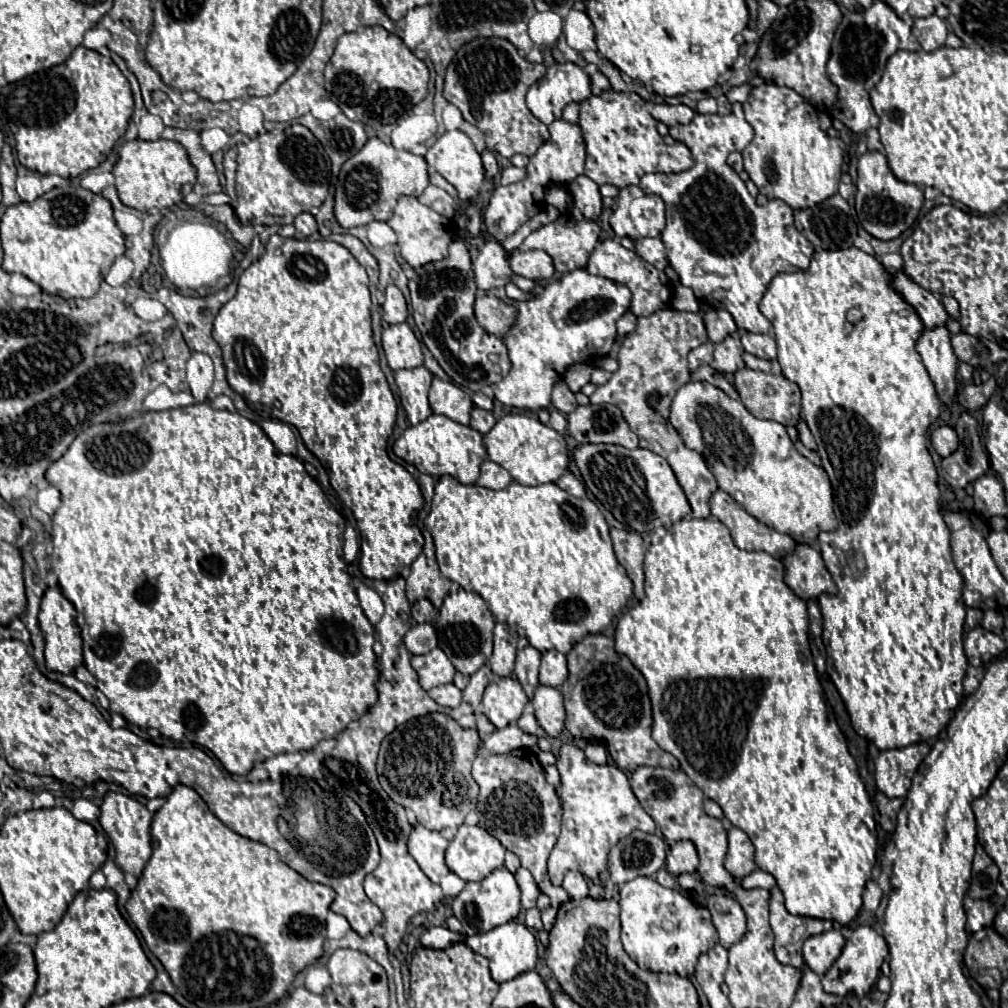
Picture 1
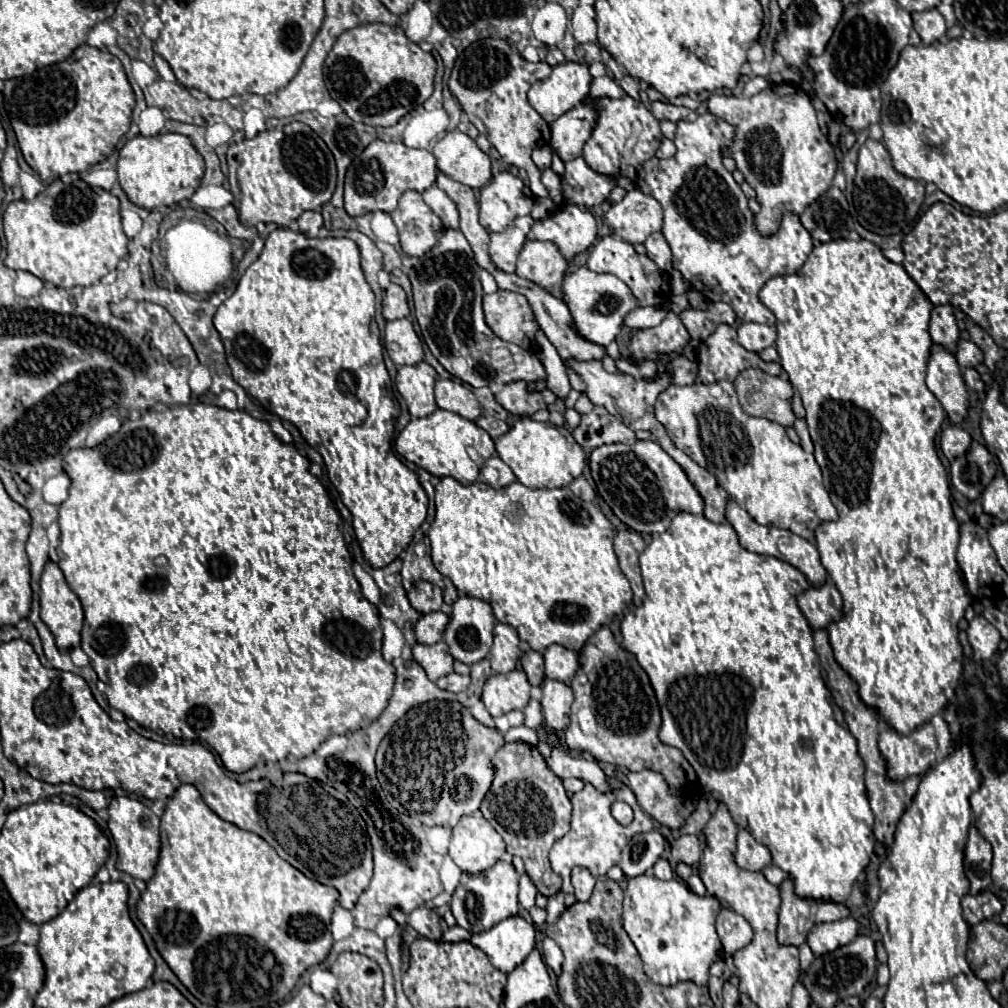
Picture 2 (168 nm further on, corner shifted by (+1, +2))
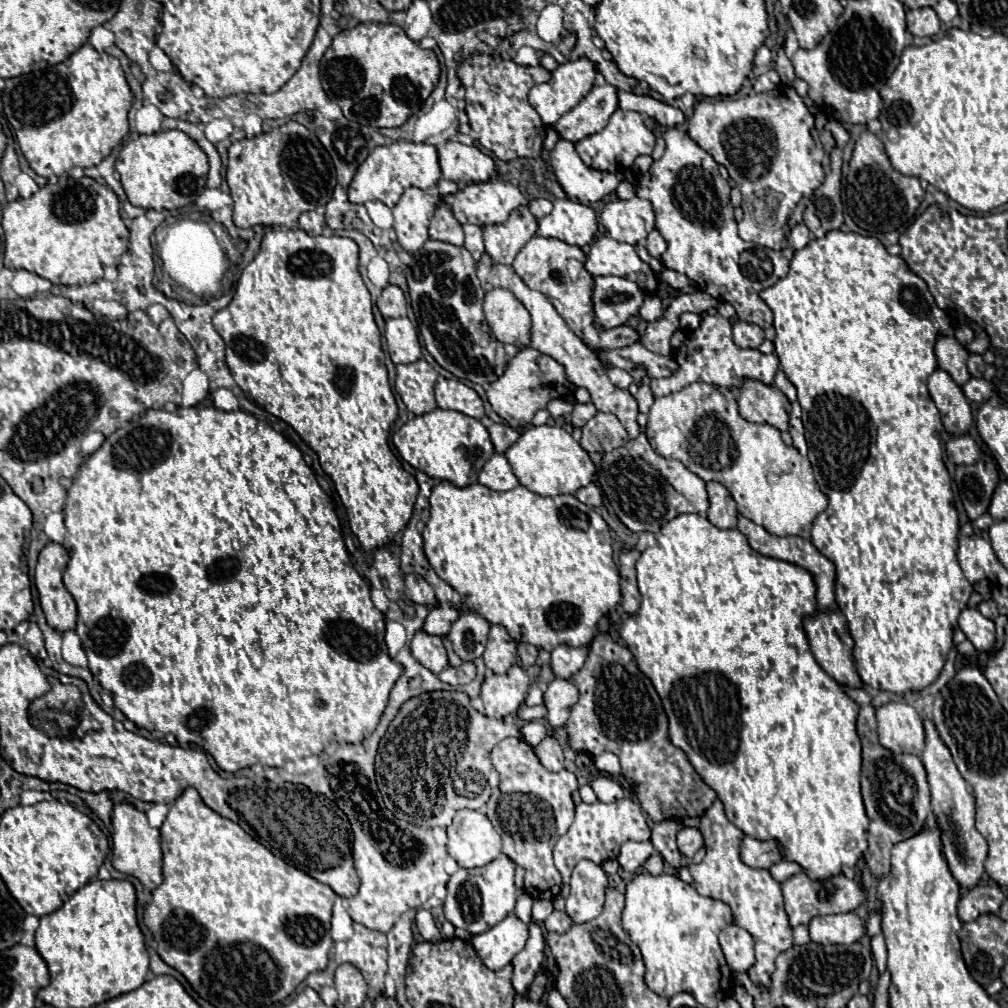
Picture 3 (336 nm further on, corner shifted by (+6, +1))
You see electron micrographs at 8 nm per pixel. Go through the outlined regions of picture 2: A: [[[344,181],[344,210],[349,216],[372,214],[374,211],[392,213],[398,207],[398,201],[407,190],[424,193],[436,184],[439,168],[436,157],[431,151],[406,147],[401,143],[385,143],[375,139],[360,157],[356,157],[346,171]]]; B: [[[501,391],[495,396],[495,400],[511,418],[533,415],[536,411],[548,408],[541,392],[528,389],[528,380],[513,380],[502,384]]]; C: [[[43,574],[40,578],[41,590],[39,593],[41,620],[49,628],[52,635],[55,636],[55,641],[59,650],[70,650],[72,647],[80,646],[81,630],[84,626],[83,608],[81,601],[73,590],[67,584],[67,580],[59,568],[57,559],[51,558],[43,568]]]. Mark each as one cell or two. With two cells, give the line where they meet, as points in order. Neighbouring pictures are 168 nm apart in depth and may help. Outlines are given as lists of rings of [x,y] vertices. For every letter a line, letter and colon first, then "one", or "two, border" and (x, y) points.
A: one
B: one
C: one

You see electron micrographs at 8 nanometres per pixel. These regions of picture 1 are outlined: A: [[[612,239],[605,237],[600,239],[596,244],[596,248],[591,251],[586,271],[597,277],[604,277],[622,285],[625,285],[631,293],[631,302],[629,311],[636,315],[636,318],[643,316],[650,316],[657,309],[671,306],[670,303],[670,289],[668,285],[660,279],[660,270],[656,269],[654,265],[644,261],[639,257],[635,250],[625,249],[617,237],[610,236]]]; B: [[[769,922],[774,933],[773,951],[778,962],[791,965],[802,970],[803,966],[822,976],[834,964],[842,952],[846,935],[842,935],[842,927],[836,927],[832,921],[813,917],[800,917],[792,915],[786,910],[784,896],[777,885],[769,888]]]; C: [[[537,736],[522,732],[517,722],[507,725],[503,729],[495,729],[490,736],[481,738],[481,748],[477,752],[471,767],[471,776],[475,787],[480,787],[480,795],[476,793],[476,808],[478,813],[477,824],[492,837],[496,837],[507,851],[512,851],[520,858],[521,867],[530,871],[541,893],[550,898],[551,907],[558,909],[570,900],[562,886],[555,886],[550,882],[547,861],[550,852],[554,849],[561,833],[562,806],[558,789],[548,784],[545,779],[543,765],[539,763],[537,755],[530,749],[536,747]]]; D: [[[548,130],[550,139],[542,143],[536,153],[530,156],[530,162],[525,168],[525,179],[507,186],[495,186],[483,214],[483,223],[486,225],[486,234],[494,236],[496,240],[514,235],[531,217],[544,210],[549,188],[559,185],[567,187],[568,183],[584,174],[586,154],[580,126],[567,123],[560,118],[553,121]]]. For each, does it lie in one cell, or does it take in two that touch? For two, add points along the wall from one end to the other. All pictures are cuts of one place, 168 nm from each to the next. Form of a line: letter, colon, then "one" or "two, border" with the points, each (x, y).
A: one
B: two, border (835, 926), (810, 936), (802, 944), (801, 954), (804, 965)
C: two, border (480, 749), (484, 749), (488, 753), (506, 753), (522, 747), (529, 749)
D: one

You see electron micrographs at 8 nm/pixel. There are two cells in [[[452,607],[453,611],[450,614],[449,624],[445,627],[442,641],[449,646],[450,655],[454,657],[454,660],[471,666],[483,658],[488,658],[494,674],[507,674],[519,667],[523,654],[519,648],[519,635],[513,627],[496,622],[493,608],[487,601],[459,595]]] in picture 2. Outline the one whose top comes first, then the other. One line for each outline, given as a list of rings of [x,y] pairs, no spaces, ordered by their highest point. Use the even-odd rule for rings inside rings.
[[[459,595],[452,607],[453,611],[450,614],[449,624],[445,627],[442,639],[449,646],[450,655],[454,657],[454,660],[462,661],[462,663],[470,666],[483,660],[483,658],[488,658],[494,641],[496,624],[496,617],[491,605],[487,601],[475,597]]]
[[[496,622],[494,641],[488,656],[494,674],[507,674],[519,667],[523,654],[519,642],[516,629],[505,623]]]

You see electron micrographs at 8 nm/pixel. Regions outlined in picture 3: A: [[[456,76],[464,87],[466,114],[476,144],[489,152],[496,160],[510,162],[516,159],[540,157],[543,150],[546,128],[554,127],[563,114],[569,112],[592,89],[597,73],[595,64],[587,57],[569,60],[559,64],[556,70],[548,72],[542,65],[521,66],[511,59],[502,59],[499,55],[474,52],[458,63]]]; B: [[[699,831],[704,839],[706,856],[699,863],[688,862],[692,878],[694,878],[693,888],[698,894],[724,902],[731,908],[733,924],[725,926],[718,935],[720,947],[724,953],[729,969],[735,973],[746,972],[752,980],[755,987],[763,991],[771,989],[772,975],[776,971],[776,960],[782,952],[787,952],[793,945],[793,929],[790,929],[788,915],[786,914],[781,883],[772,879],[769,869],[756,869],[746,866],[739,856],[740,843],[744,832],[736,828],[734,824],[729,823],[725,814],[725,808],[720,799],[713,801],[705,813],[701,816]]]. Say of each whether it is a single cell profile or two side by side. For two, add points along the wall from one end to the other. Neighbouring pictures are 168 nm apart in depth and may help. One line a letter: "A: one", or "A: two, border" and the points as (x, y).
A: two, border (551, 72), (549, 78), (537, 83), (526, 97), (546, 127)
B: two, border (733, 923), (735, 922), (743, 927), (751, 935), (754, 942), (754, 959), (747, 972)

